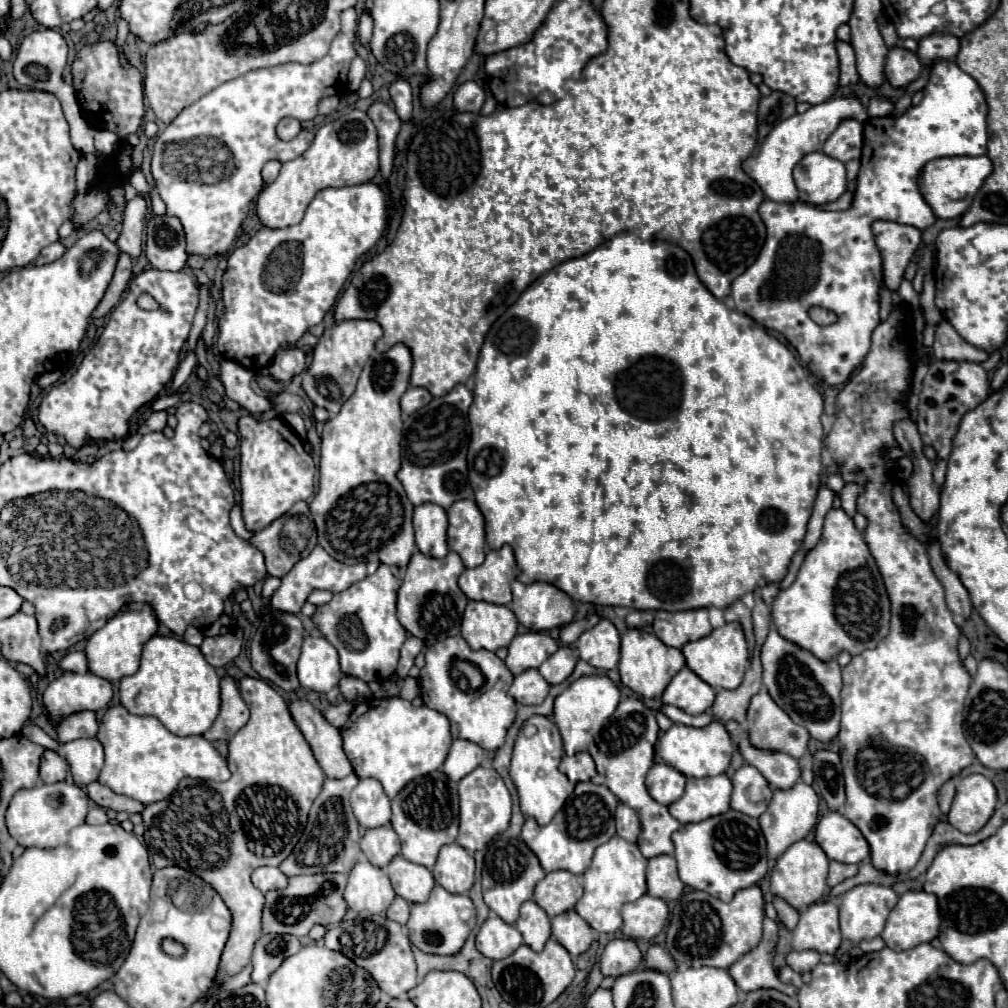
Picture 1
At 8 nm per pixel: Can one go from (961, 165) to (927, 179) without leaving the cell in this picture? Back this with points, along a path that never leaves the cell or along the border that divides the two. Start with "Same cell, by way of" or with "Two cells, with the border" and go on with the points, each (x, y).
Same cell, by way of (943, 175)

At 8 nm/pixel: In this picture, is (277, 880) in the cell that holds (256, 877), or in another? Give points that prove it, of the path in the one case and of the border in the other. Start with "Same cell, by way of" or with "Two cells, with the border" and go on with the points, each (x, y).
Same cell, by way of (267, 881)

